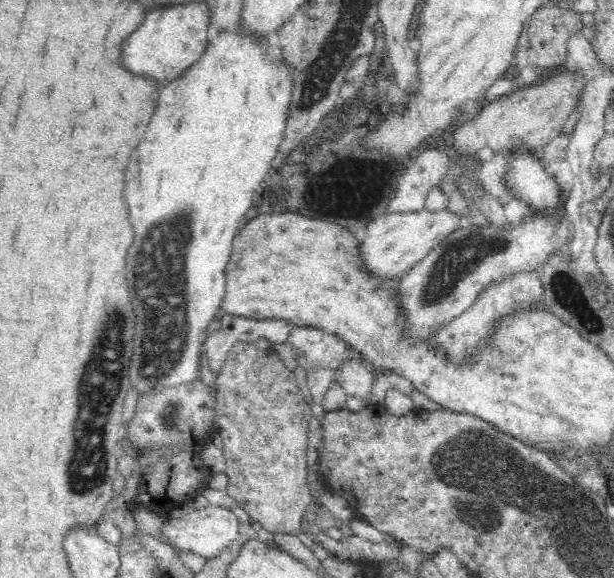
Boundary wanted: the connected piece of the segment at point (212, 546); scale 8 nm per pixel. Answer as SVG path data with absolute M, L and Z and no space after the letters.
M209 504L199 510L190 510L181 519L167 519L161 529L160 541L183 551L197 553L206 560L214 558L222 549L233 543L239 535L239 519L230 509Z

